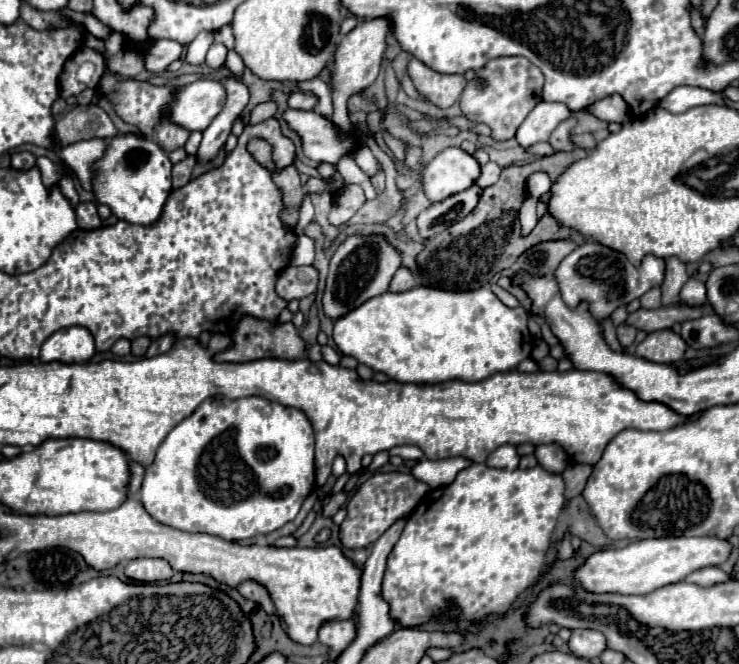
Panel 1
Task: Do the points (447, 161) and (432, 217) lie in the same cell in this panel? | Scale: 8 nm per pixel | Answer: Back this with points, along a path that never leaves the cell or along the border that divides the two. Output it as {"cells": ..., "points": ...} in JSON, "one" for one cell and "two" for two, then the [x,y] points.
{"cells":"two","points":[[433,204],[441,202],[441,200],[445,200],[445,198],[449,198],[449,196],[462,192],[476,184]]}

